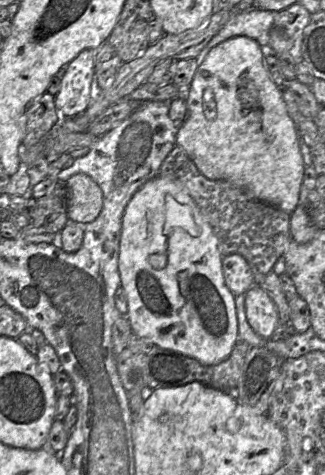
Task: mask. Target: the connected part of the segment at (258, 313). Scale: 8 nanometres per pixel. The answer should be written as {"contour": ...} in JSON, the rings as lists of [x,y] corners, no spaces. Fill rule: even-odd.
{"contour":[[[253,285],[244,295],[246,317],[253,331],[264,339],[277,335],[279,315],[268,294],[260,286]]]}

